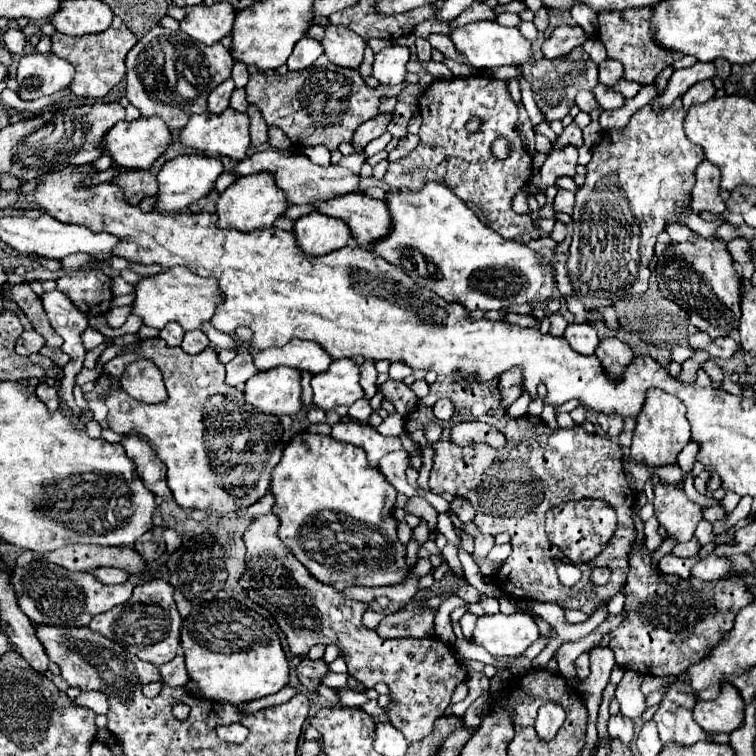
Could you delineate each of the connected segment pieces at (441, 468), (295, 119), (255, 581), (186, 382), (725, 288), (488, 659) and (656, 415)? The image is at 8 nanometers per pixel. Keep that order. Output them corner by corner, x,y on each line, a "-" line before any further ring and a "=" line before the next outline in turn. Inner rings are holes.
448,374
448,376
438,376
436,382
430,386
430,394
426,398
420,400
420,406
416,412
412,412
406,418
406,432
410,434
410,438
414,442
418,442
420,446
424,446
426,442
426,426
430,422
436,422
442,426
442,436
438,442
434,442
434,462
432,462
432,470
430,470
430,490
432,492
450,492
454,496
462,496
466,500
470,500
470,504
476,510
476,518
474,522
478,524
478,528
484,534
498,534
498,532
506,532
510,534
510,544
512,544
512,554
504,560
504,564
498,568
498,572
494,574
492,582
510,598
516,600
540,600
540,602
556,602
558,606
566,608
578,608
586,614
592,614
596,610
596,606
604,600
610,600
626,582
626,574
628,574
628,550
634,542
634,522
630,518
632,514
632,506
636,502
636,494
630,490
628,480
624,476
622,470
622,448
618,446
616,440
604,438
604,436
596,436
596,434
588,434
584,432
580,426
574,426
570,430
556,430
550,432
548,426
534,416
522,416
518,420
510,420
506,416
506,410
498,406
500,400
500,392
496,390
496,382
486,382
486,386
472,386
472,382
460,382
460,378
456,378
456,374
-
438,398
452,398
456,404
456,412
452,416
450,422
440,422
434,414
432,414
432,404
-
470,420
478,420
478,422
486,422
494,428
500,428
500,432
506,436
508,444
502,450
492,450
486,444
474,444
468,448
456,446
450,442
450,428
452,424
458,422
470,422
-
590,496
598,496
600,500
604,500
606,504
610,504
616,514
618,514
618,528
614,532
614,536
610,538
608,546
598,554
598,558
594,562
582,562
582,578
578,584
574,586
564,586
558,580
558,574
554,572
552,566
552,558
554,554
560,558
562,554
556,552
556,546
546,538
544,534
544,516
550,508
566,504
566,502
574,502
574,500
584,500
-
592,568
608,568
612,572
608,584
604,586
596,586
590,582
590,574
=
324,54
308,68
288,74
254,74
246,84
246,98
262,110
266,124
274,124
290,138
294,144
302,146
326,146
336,150
342,142
350,142
356,128
378,114
382,96
397,96
406,82
395,86
380,85
370,88
358,70
348,70
332,64
=
270,512
256,518
246,534
246,572
240,578
240,586
248,596
272,612
278,626
288,638
290,652
306,656
312,644
336,644
344,652
348,672
358,678
366,688
374,688
378,682
390,686
394,706
388,708
390,722
406,736
408,742
418,742
432,732
436,718
448,708
454,688
464,682
466,668
458,664
454,650
436,638
398,638
384,640
374,630
362,624
366,604
346,600
332,586
316,580
304,564
300,564
290,550
278,538
278,518
=
150,338
142,340
136,352
138,358
152,360
164,374
164,384
168,398
158,404
130,402
130,396
122,388
112,388
106,378
100,378
96,388
86,394
88,400
96,400
100,394
108,392
104,404
108,406
108,426
110,430
124,436
138,436
148,442
156,456
168,466
168,488
174,494
178,506
188,510
202,510
218,516
230,516
258,502
270,488
270,472
280,460
280,422
272,414
262,414
252,410
244,402
244,392
224,386
224,364
218,360
214,348
206,348
200,354
186,354
182,348
170,348
166,342
=
694,234
688,242
672,244
658,256
656,276
660,294
680,308
686,308
690,314
690,322
706,332
712,338
728,336
738,328
740,320
740,302
742,302
742,286
740,276
734,270
734,260
724,242
718,242
714,236
702,238
=
459,622
453,624
453,631
456,636
454,648
462,660
480,660
484,664
492,664
492,656
484,648
480,648
480,644
464,638
=
648,390
648,400
644,402
644,410
640,418
636,418
636,430
632,436
630,458
646,466
674,466
682,448
690,442
690,424
686,420
684,404
664,392
664,390

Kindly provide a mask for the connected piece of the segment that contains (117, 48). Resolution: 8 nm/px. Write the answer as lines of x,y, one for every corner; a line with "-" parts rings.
114,16
112,26
100,34
88,36
66,36
60,32
52,34
52,52
76,68
76,76
70,84
70,90
82,98
104,98
116,84
120,84
126,76
124,58
128,50
136,44
136,34
118,18

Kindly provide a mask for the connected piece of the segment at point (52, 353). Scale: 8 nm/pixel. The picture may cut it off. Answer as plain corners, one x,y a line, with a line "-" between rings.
42,346
42,348
40,348
40,354
42,354
42,356
48,356
56,366
64,366
64,364
70,360
70,356
68,356
66,352
62,352
62,348

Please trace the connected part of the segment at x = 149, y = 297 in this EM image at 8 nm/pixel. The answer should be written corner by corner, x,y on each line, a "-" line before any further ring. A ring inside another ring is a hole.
184,266
168,268
158,272
156,276
142,276
134,290
132,314
140,316
146,326
164,328
168,322
178,322
184,330
196,330
202,322
210,320
216,304
220,302
220,290
208,278
200,278
192,274

